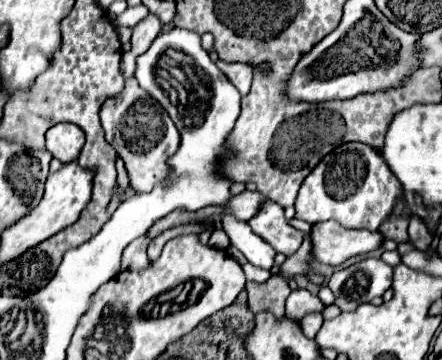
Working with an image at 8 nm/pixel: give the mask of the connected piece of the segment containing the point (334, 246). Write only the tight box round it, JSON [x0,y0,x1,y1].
[310,221,382,265]

